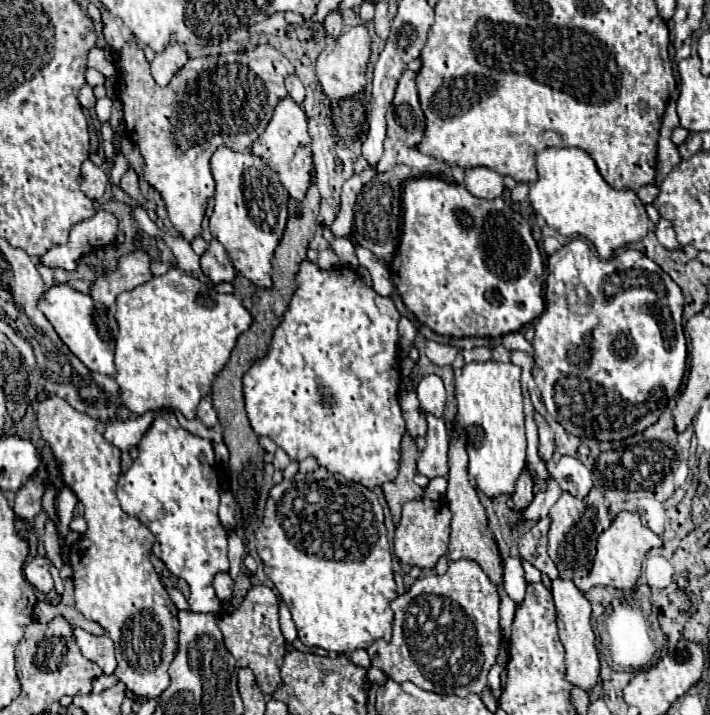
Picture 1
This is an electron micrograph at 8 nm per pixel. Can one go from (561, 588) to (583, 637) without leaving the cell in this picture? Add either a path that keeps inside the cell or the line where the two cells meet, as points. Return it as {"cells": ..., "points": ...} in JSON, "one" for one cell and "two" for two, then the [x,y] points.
{"cells":"one","points":[[573,634]]}

